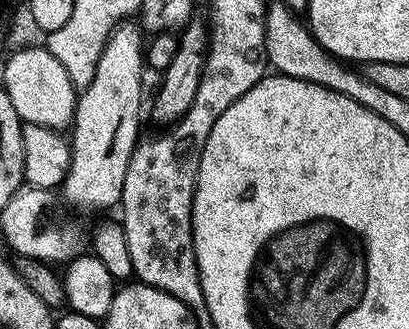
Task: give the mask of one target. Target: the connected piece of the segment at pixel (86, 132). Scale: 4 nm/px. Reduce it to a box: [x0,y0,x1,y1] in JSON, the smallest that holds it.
[61,20,145,210]

